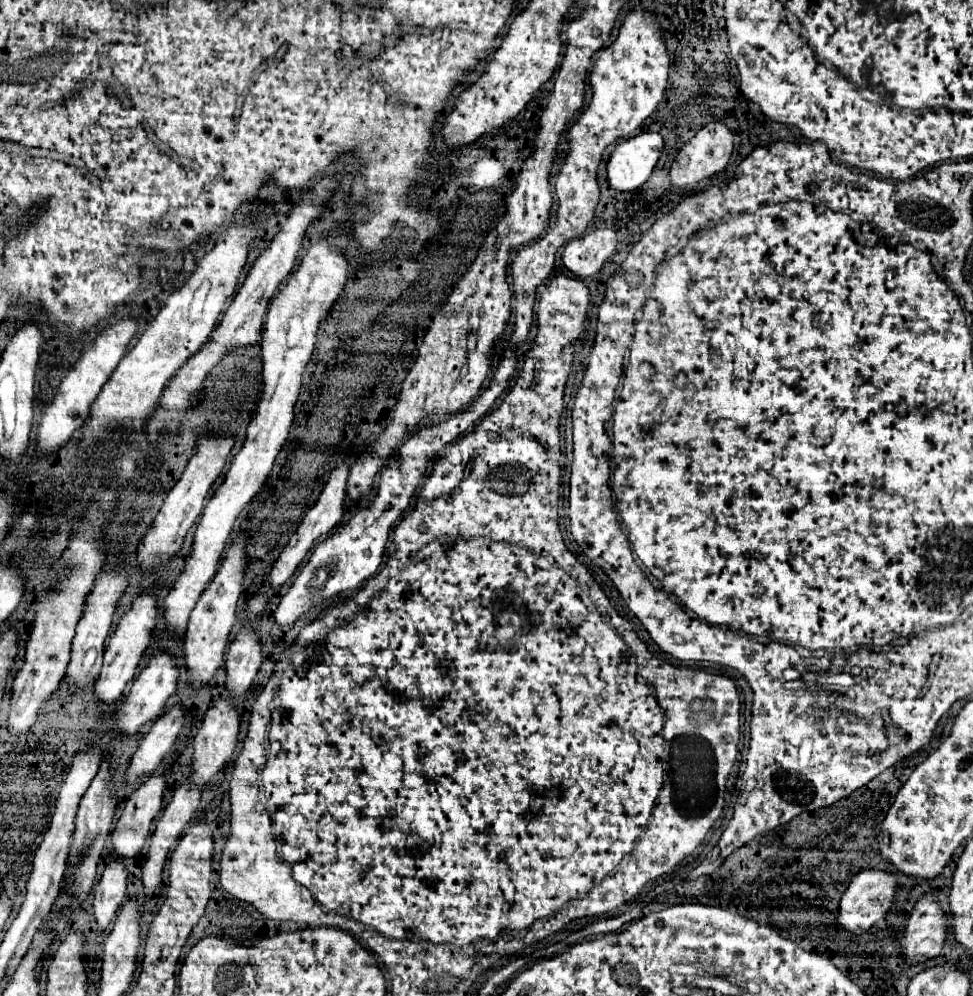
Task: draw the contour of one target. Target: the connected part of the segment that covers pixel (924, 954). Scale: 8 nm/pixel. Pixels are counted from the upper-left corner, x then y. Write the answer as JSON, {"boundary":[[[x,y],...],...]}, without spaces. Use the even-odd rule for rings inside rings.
{"boundary":[[[928,891],[910,913],[902,939],[902,953],[910,961],[926,961],[940,955],[948,935],[948,927],[950,917],[942,911],[938,895],[934,891]]]}

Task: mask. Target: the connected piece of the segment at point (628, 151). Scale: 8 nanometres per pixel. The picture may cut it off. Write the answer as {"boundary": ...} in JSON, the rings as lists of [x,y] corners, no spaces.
{"boundary":[[[640,133],[622,141],[608,159],[608,181],[618,191],[632,191],[644,185],[664,149],[660,133]]]}

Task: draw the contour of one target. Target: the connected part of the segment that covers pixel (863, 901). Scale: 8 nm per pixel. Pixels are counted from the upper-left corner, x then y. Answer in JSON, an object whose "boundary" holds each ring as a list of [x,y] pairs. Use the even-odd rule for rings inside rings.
{"boundary":[[[862,869],[860,873],[856,873],[846,889],[846,893],[840,899],[840,915],[838,915],[838,923],[860,935],[864,931],[868,931],[878,919],[884,917],[884,913],[890,909],[890,903],[894,899],[896,893],[896,875],[892,871],[882,871],[882,869]]]}

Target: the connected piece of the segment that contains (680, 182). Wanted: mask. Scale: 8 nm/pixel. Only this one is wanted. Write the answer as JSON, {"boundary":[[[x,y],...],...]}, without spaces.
{"boundary":[[[712,121],[706,127],[702,127],[678,153],[674,165],[670,167],[670,181],[676,187],[686,187],[686,185],[694,185],[700,183],[708,177],[712,177],[714,173],[720,173],[732,155],[732,133],[730,129],[720,123],[720,121]]]}

